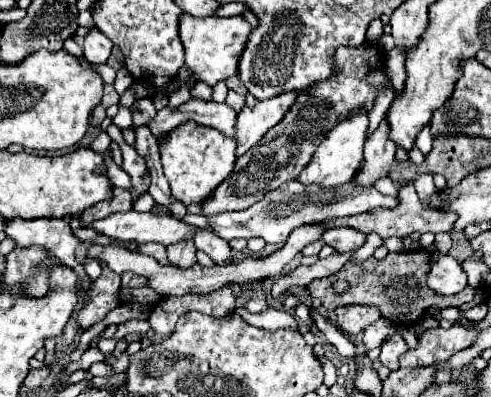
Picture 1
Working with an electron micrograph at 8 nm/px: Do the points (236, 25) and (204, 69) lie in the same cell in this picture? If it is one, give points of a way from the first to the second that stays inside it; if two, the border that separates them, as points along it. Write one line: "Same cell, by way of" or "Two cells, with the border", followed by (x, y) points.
Same cell, by way of (219, 49), (207, 59)

